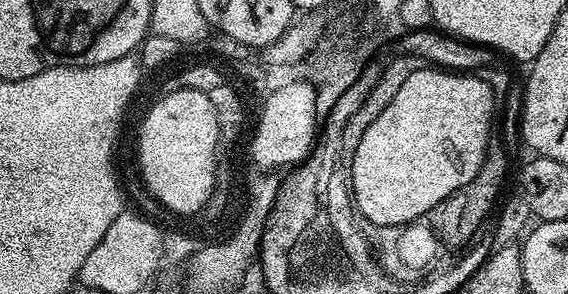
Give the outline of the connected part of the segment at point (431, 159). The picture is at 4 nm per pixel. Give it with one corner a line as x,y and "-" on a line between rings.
424,69
407,77
405,83
401,85
401,89
397,90
397,95
393,97
393,101
390,101
380,116
369,125
365,130
365,135
361,137
360,144
357,145
356,156
353,157
350,188
358,214
370,223
376,223
382,227
402,227
404,223
422,220
427,212
433,209
433,205
437,205
457,189
469,185
469,181
473,181
473,177
481,169
483,158
487,152
487,142
493,138
491,118
494,117
495,110
497,110
497,104
493,99
489,85
485,81
481,81
475,73
452,73
447,69

